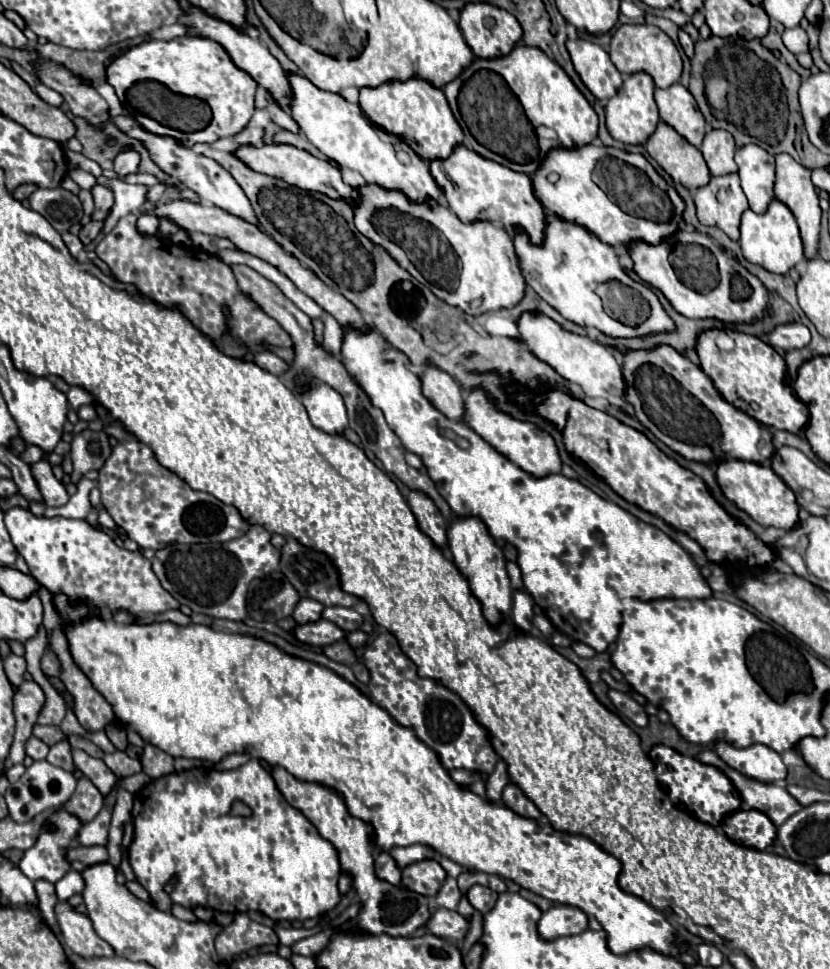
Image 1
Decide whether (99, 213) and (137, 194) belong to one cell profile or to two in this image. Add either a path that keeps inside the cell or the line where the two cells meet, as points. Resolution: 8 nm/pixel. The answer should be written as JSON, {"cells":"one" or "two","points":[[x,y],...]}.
{"cells":"two","points":[[97,181],[111,188],[114,193],[114,205],[105,220]]}

